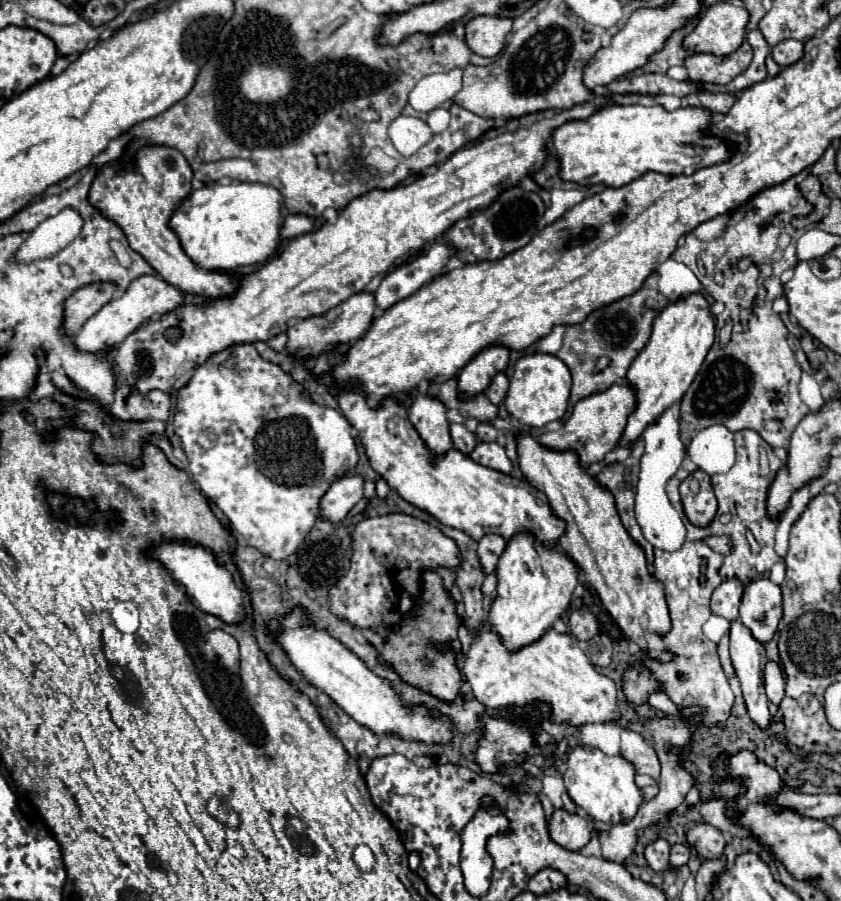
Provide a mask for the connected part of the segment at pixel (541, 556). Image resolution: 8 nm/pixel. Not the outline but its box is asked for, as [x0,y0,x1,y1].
[487,533,579,651]

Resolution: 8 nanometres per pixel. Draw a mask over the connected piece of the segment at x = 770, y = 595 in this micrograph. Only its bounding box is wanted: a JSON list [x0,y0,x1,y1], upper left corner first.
[739,577,783,643]

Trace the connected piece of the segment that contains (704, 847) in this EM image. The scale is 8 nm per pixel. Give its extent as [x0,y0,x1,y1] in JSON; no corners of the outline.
[687,823,727,859]

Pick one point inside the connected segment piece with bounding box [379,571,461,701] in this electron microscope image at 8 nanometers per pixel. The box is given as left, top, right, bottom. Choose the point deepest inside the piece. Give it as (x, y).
(434, 624)

